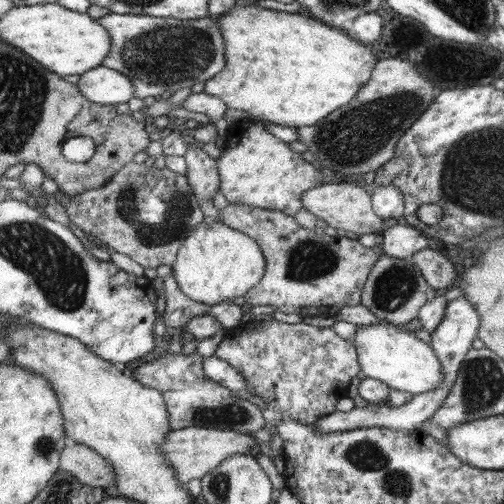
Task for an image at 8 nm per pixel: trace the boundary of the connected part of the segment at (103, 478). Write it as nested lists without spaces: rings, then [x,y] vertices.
[[[73,443],[73,446],[68,444],[61,456],[61,468],[73,474],[85,486],[105,490],[116,483],[113,466],[102,455],[82,443]]]

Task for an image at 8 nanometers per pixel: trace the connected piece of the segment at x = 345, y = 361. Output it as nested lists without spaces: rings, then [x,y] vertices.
[[[276,319],[240,323],[222,339],[215,355],[244,377],[247,391],[253,395],[272,425],[279,422],[279,414],[287,414],[302,424],[314,424],[323,416],[337,411],[337,401],[348,397],[348,384],[360,374],[357,347],[352,340],[340,337],[332,327],[316,327],[306,323],[284,323]]]

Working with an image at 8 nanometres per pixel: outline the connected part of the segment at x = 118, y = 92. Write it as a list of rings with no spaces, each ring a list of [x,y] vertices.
[[[100,65],[80,75],[75,84],[90,102],[102,105],[124,104],[133,97],[133,82],[121,71]]]

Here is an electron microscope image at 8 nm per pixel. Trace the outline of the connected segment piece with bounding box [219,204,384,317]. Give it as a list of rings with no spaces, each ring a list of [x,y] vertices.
[[[229,204],[219,211],[221,222],[253,238],[266,258],[265,276],[246,293],[242,302],[273,306],[286,314],[336,316],[345,306],[361,304],[361,294],[384,251],[380,246],[364,247],[358,239],[318,236],[302,228],[293,215],[281,210]]]

